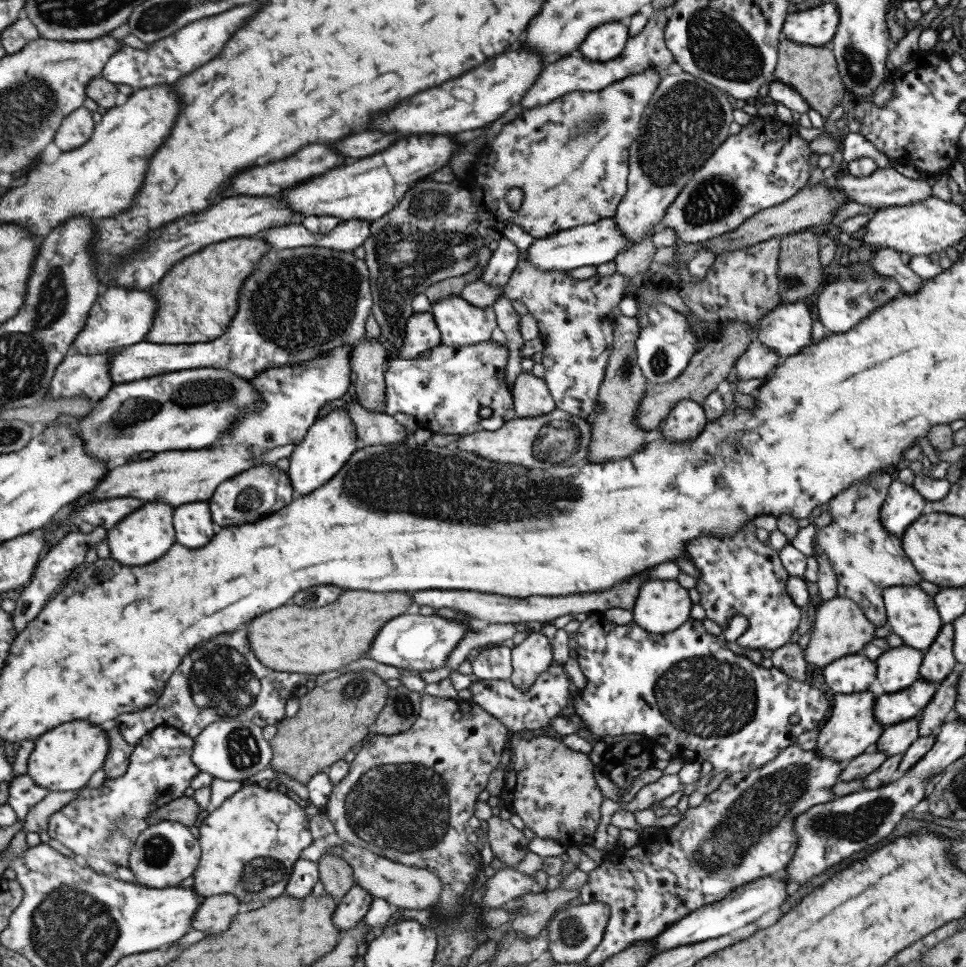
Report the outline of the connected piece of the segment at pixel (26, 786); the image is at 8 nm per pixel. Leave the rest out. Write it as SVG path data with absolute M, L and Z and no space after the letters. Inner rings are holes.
M27 773L14 777L10 782L7 803L14 809L18 822L23 822L24 817L36 806L50 790L36 784Z

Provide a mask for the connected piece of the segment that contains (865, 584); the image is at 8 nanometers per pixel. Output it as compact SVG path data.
M882 473L868 482L858 481L833 496L825 507L831 514L830 524L816 530L817 545L829 558L837 576L837 596L858 604L874 627L882 627L887 622L883 601L885 588L916 586L922 580L920 574L914 570L915 566L906 558L901 539L890 534L880 520L880 511L888 496L891 481L888 473Z

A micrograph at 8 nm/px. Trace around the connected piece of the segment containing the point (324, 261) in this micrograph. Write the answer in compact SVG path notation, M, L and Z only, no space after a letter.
M300 246L269 249L258 261L254 273L243 282L238 302L238 314L233 316L228 332L216 340L194 344L158 344L142 341L120 348L118 353L114 353L109 368L113 384L129 383L188 368L223 368L236 376L253 379L269 368L294 367L295 364L317 359L337 346L360 342L365 337L364 326L371 313L373 298L365 260L356 258L351 252Z

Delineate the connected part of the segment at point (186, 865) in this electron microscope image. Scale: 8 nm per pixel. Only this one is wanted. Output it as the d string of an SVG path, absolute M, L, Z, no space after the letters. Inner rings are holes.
M158 821L145 828L130 853L128 868L136 875L136 881L146 888L162 890L180 887L180 883L193 875L201 857L199 840L193 828L174 821Z

